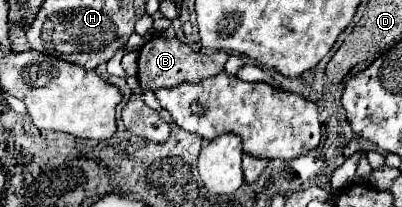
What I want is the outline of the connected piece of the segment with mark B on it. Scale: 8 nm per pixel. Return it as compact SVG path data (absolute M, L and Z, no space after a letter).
M158 34L152 40L148 40L138 52L138 80L144 90L170 88L170 86L178 86L182 82L200 82L202 78L214 76L220 70L224 70L226 60L228 60L226 52L200 54L200 52L194 52L188 44L180 42L178 38L166 38L166 36Z

